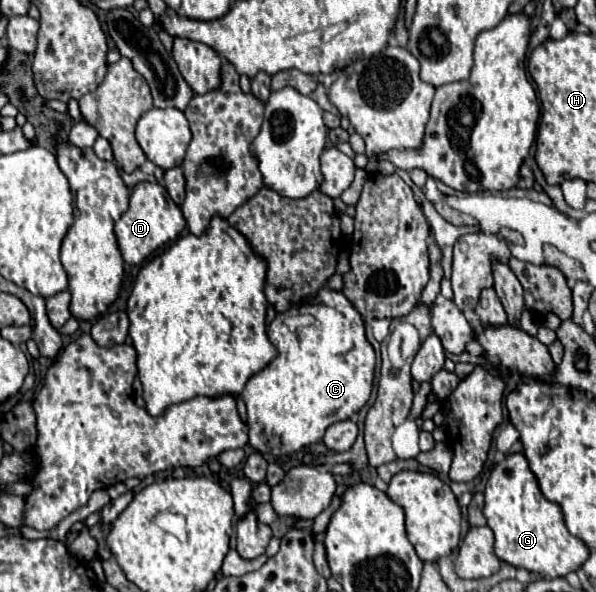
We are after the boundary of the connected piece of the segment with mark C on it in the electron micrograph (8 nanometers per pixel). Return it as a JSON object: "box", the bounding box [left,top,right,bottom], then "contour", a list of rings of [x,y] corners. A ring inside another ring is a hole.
{"box":[240,288,376,456],"contour":[[[324,288],[312,302],[278,314],[268,326],[268,340],[276,346],[278,358],[254,374],[240,394],[246,404],[250,446],[258,452],[270,452],[272,456],[298,452],[320,442],[330,424],[348,420],[368,402],[376,356],[366,340],[360,314],[342,292]],[[300,314],[312,314],[316,322],[290,332],[284,320]]]}

